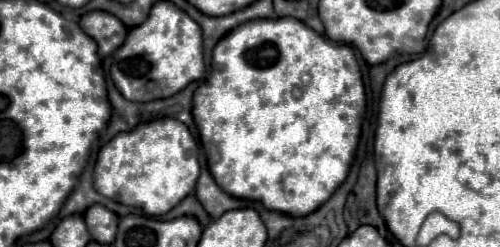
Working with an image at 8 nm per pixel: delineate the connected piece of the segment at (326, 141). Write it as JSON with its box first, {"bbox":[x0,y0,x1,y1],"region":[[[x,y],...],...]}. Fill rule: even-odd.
{"bbox":[193,18,365,216],"region":[[[297,18],[249,20],[217,42],[211,72],[193,94],[193,118],[215,182],[235,198],[263,202],[267,210],[305,216],[347,178],[365,112],[359,64],[349,46],[333,44]]]}

